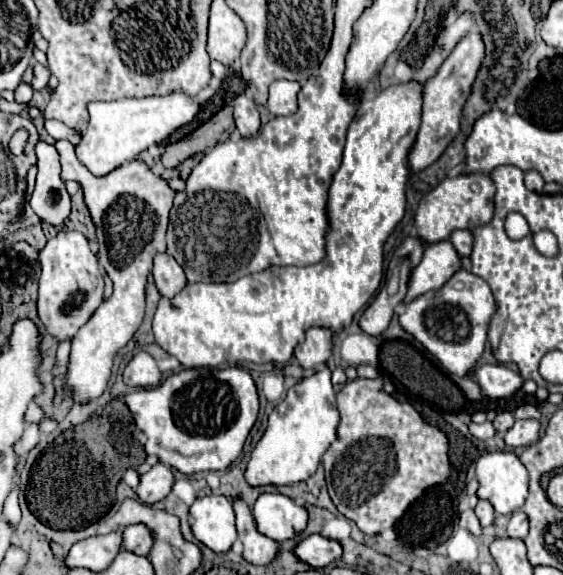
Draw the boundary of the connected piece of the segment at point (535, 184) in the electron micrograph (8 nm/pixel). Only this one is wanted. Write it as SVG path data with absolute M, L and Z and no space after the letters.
M529 170L529 172L525 172L525 186L529 188L529 190L533 190L533 192L543 192L543 178L541 178L541 174L539 172L535 172L535 170Z

